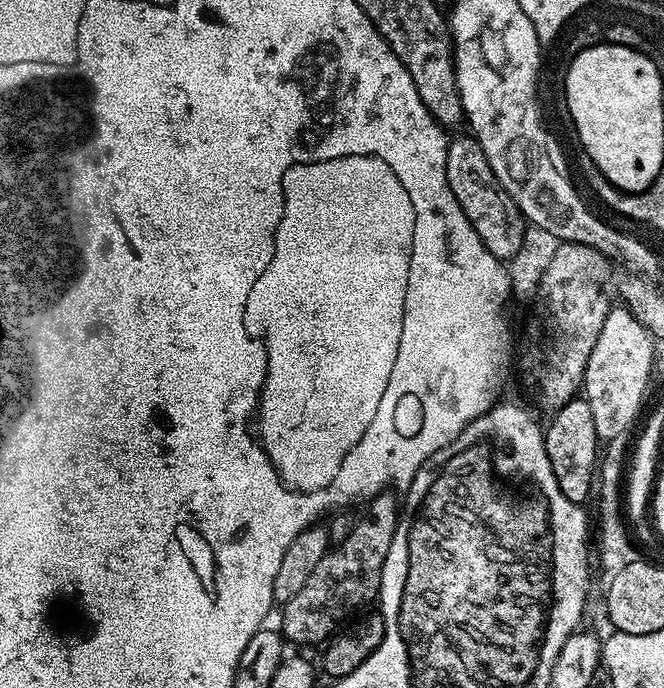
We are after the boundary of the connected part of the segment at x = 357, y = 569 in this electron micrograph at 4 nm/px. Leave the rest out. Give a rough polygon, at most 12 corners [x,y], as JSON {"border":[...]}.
{"border":[[398,500],[364,521],[283,605],[282,635],[323,645],[379,597]]}

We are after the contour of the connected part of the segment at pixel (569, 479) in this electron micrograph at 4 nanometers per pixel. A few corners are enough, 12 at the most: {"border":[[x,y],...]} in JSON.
{"border":[[590,406],[555,409],[544,445],[558,490],[583,505],[598,472]]}

